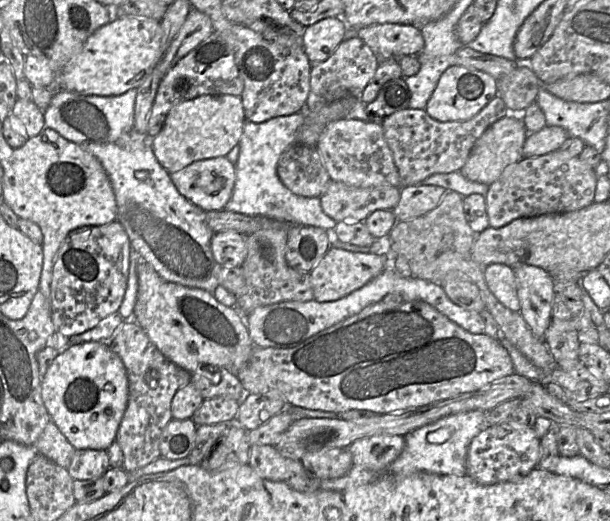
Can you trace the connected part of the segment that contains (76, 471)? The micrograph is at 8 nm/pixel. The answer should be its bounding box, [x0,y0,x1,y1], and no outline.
[67,449,109,480]

